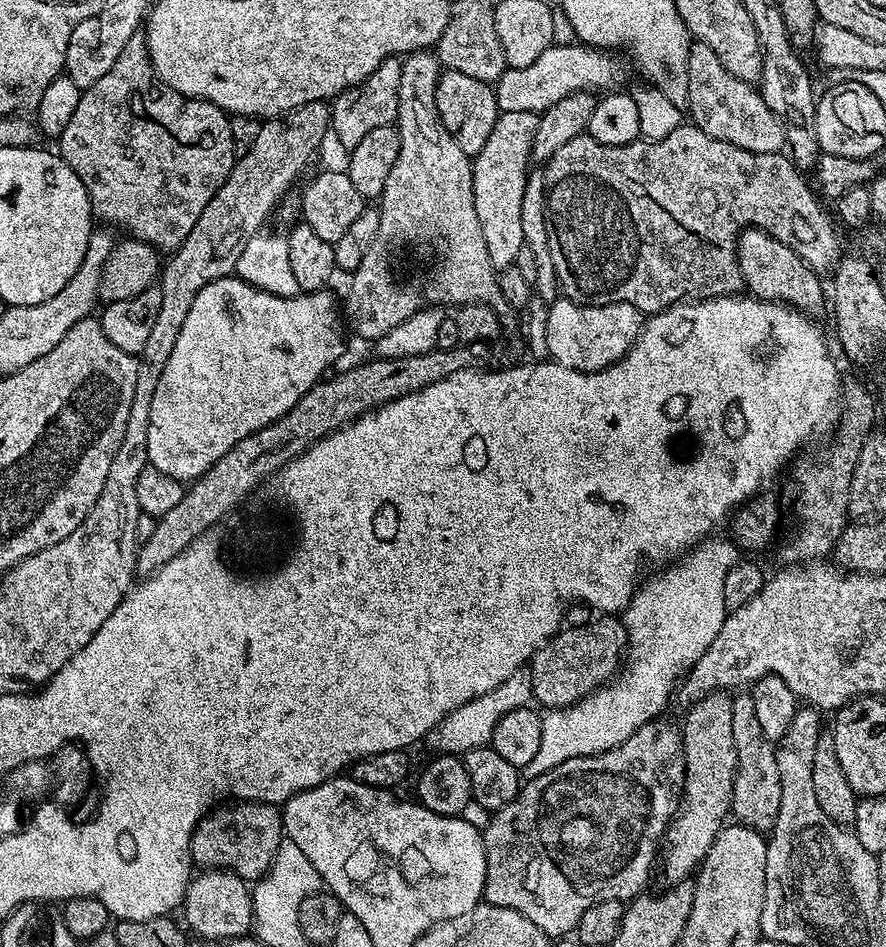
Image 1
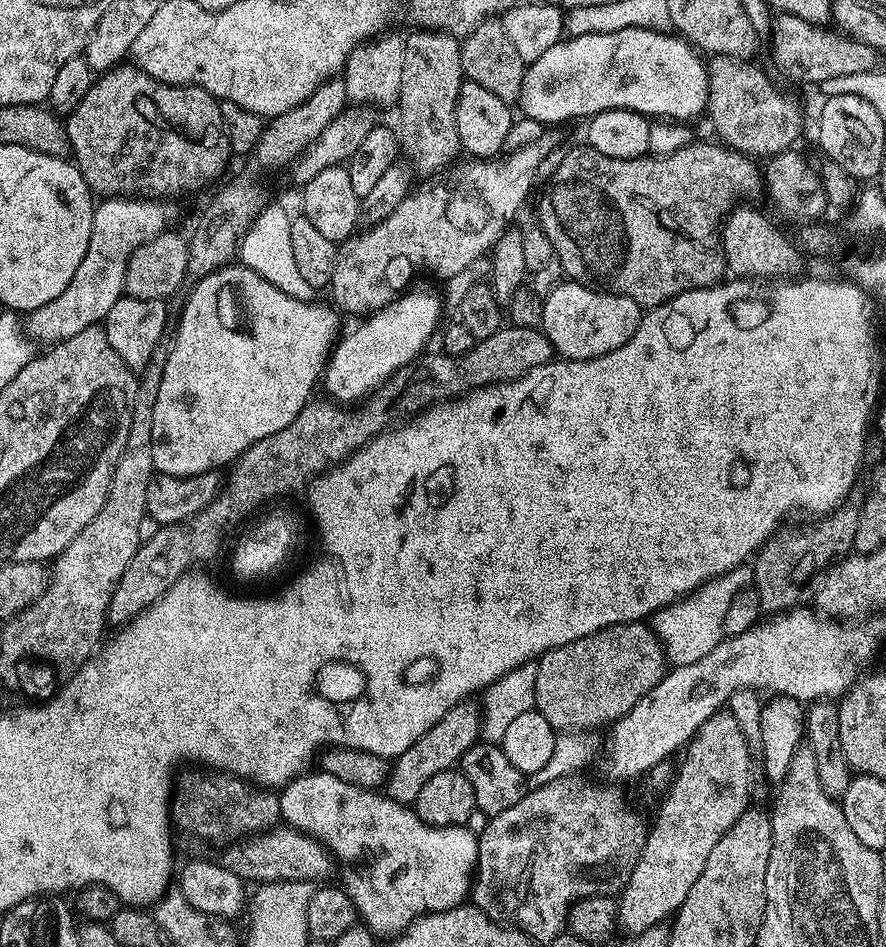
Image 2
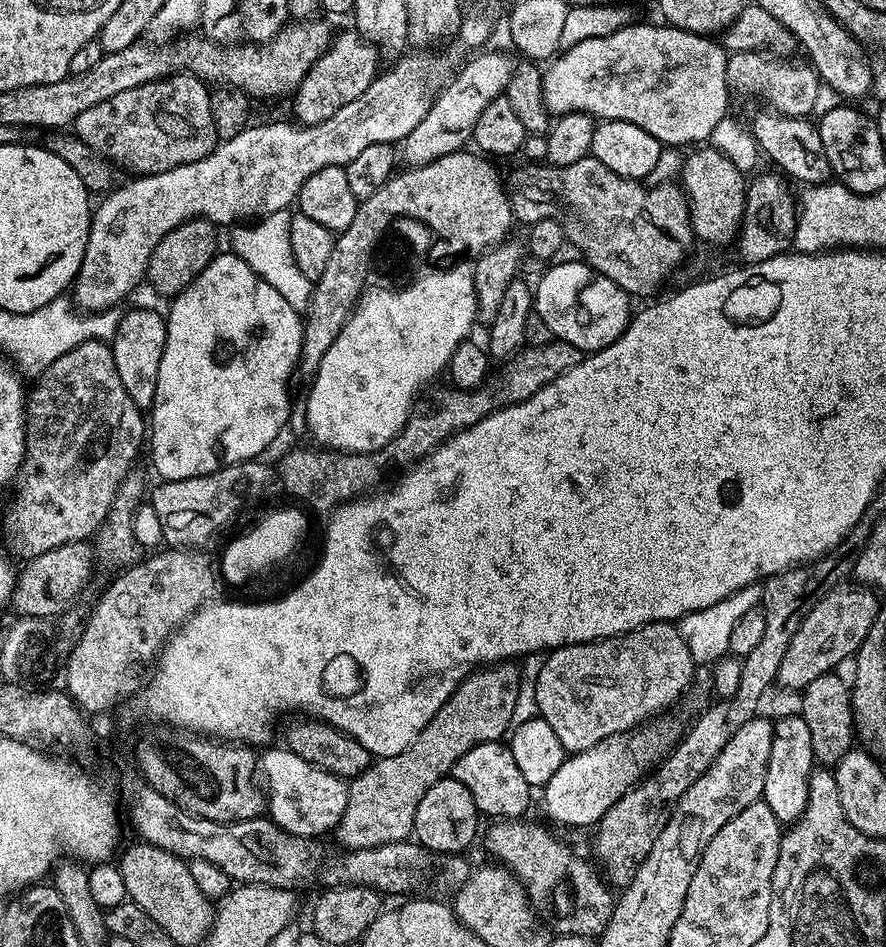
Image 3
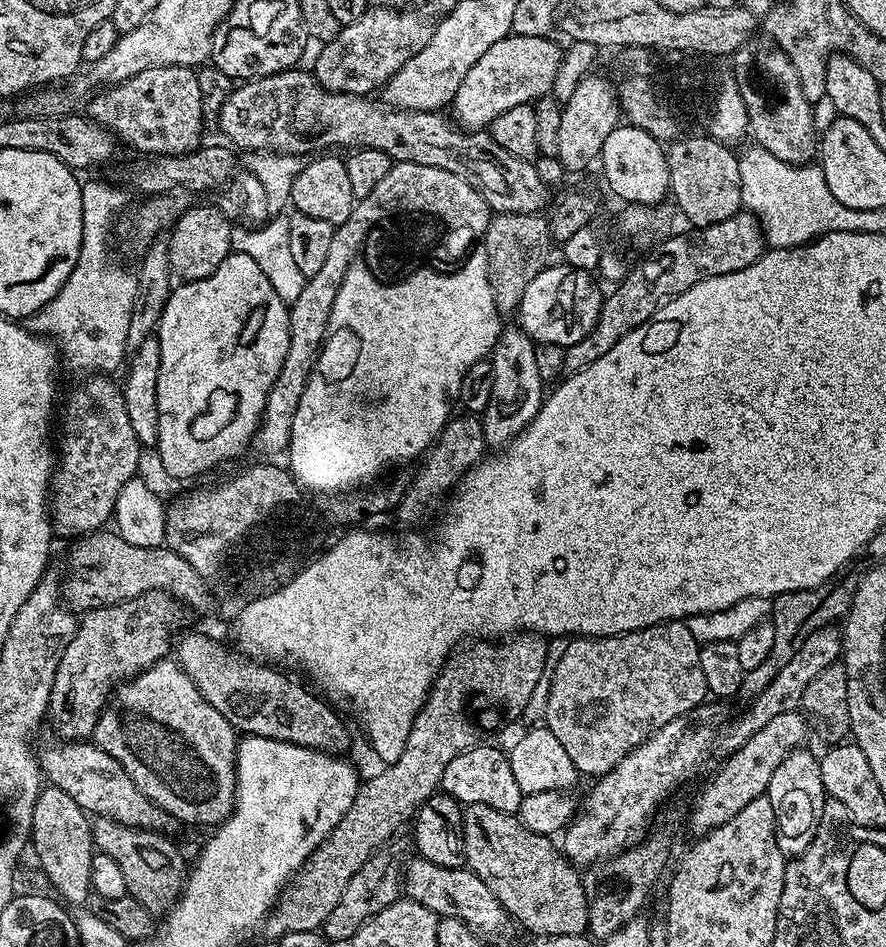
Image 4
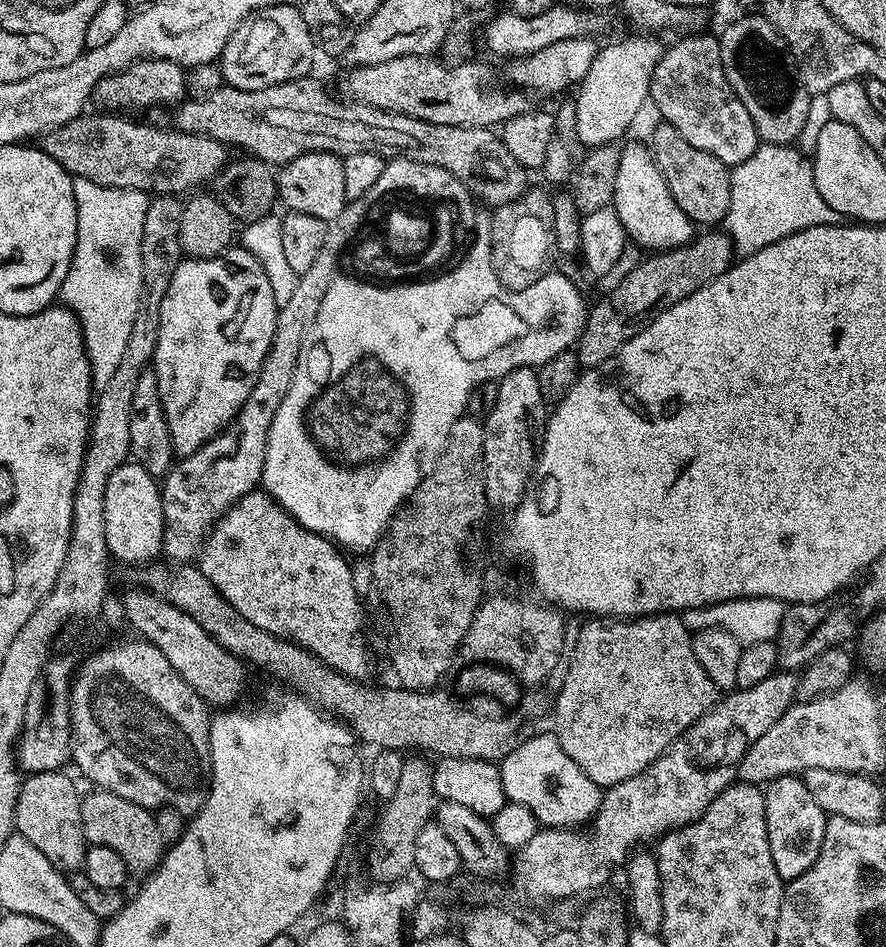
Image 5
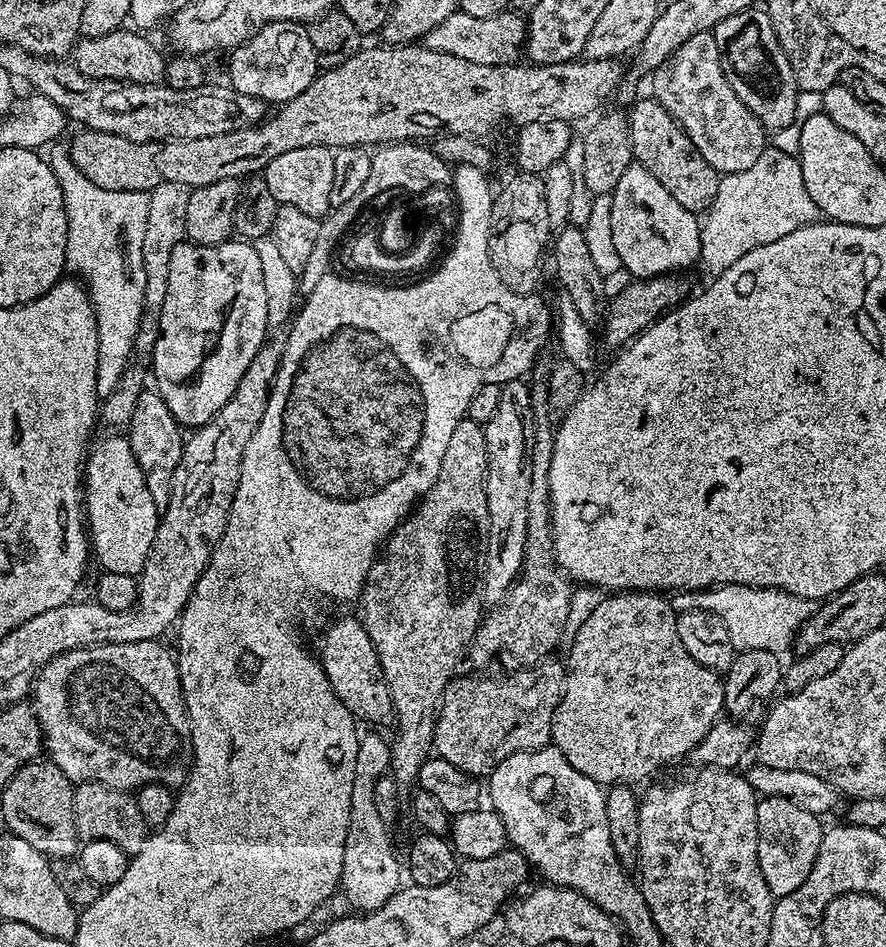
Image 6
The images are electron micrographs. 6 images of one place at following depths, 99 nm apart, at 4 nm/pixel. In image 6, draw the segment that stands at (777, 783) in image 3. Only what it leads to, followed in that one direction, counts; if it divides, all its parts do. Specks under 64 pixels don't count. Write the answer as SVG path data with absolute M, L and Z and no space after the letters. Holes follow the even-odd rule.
M777 796L763 797L757 803L758 814L758 862L762 866L762 876L766 878L766 886L770 886L773 897L794 894L804 882L810 878L814 864L818 858L818 850L822 846L822 838L826 831L821 817L810 814L810 810L802 810L798 802L790 802L790 798Z

